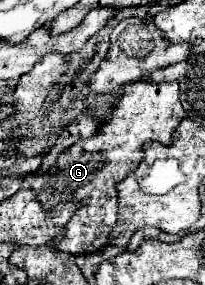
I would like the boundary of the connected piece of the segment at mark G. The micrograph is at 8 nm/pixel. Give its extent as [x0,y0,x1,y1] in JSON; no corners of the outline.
[25,83,185,255]

